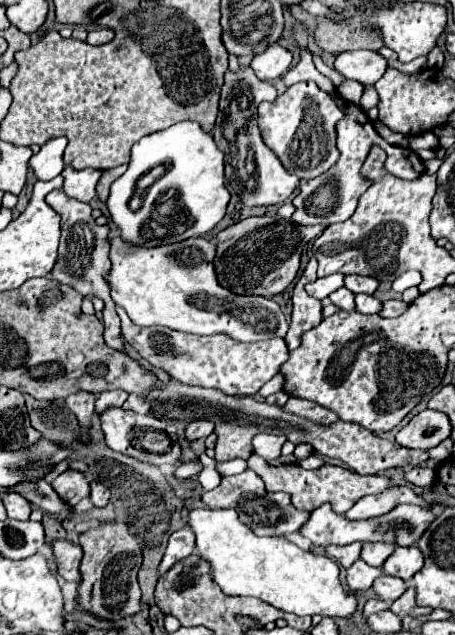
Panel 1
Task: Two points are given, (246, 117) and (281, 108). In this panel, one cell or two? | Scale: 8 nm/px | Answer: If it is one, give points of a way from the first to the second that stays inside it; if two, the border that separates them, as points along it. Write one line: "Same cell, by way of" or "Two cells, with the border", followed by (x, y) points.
Two cells, with the border (280, 91), (274, 102), (264, 101), (259, 104), (258, 127), (267, 148), (276, 154), (276, 157), (279, 158), (289, 174), (294, 174), (300, 179)

